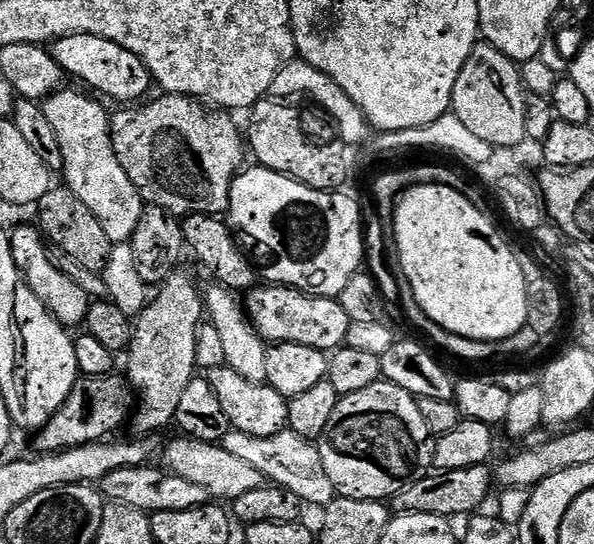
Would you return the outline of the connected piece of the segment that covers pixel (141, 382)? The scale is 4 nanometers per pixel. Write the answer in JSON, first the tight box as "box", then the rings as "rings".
{"box":[125,270,205,438],"rings":[[[176,270],[168,279],[164,280],[159,292],[154,293],[153,299],[147,307],[139,313],[133,324],[131,347],[126,353],[127,372],[125,379],[137,393],[137,407],[133,412],[133,424],[140,437],[147,438],[151,432],[159,432],[162,428],[172,427],[175,424],[175,415],[181,406],[181,398],[187,393],[191,380],[197,376],[197,342],[199,341],[199,326],[205,320],[205,296],[195,285],[191,276],[186,276],[183,270]]]}

